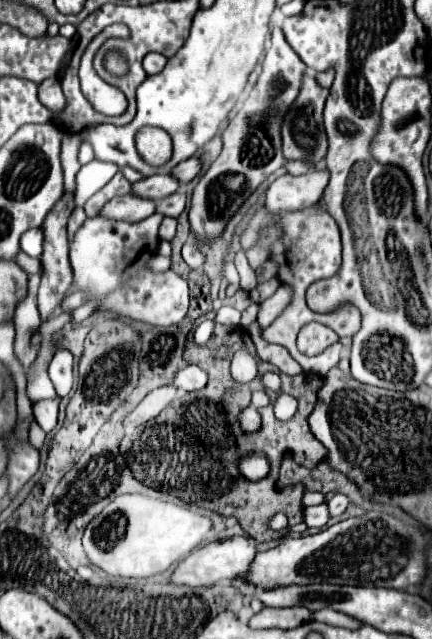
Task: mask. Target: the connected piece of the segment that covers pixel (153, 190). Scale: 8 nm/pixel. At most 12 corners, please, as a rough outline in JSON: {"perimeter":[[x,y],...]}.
{"perimeter":[[151,175],[133,185],[135,195],[153,201],[175,193],[173,175]]}

